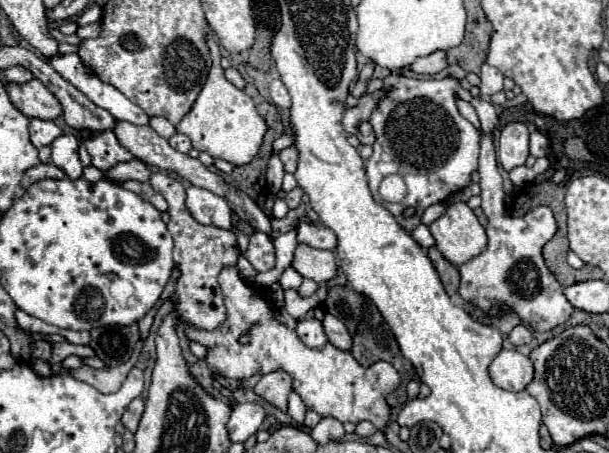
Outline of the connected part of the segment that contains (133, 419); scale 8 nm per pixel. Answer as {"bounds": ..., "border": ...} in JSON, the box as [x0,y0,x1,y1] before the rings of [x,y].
{"bounds":[121,397,145,431],"border":[[[141,397],[133,399],[133,401],[127,405],[127,409],[125,409],[123,417],[121,417],[121,423],[125,425],[125,429],[129,429],[129,431],[135,431],[135,429],[139,427],[139,421],[141,421],[143,409],[145,409],[145,401],[143,401]]]}

